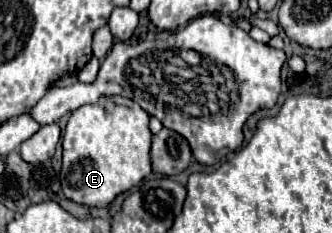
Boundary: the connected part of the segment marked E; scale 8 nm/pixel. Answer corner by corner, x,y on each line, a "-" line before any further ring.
107,97
95,105
79,107
71,113
63,135
61,187
65,197
87,207
111,205
117,195
151,175
149,147
149,115
135,101

